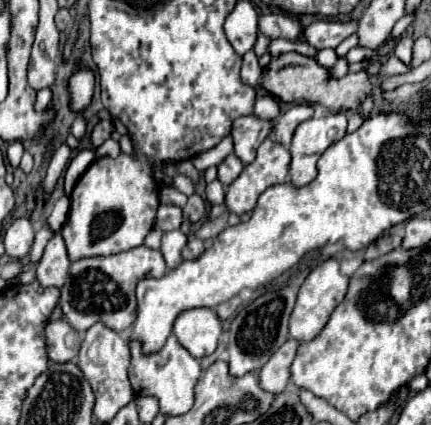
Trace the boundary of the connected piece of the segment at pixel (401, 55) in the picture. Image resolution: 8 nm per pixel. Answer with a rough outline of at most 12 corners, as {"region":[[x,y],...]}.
{"region":[[401,36],[393,56],[409,64],[413,56],[413,36]]}

